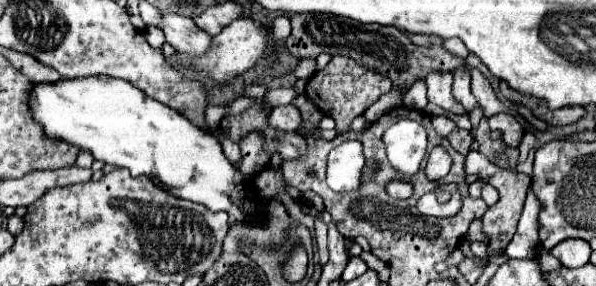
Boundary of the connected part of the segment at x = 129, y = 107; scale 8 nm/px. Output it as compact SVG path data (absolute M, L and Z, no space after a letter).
M93 75L87 79L63 79L55 85L37 83L31 91L29 107L33 119L43 125L51 139L61 139L79 149L87 149L93 153L95 159L103 163L127 167L135 177L147 175L155 185L165 187L179 199L201 203L211 211L225 211L229 215L229 227L239 223L247 225L257 213L257 201L247 195L247 189L243 185L245 175L241 175L241 171L225 157L221 141L211 131L195 127L179 111L143 95L143 91L123 79L107 79L105 75Z

